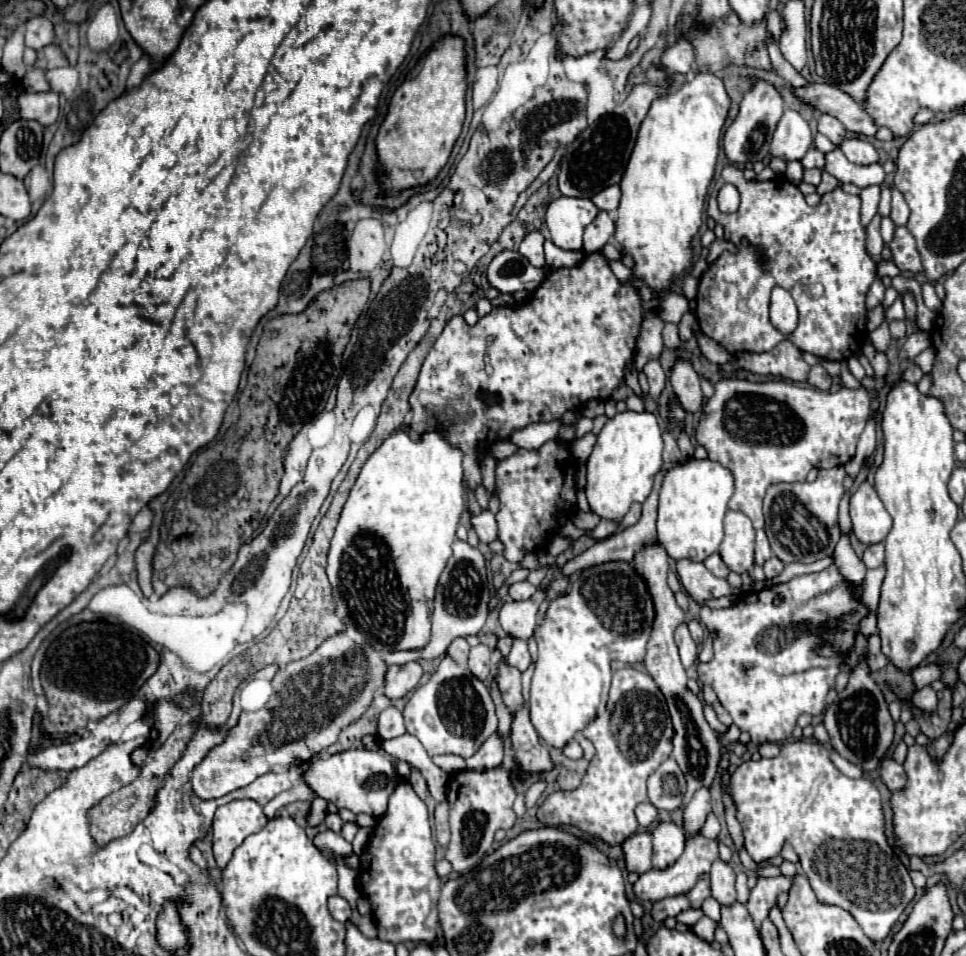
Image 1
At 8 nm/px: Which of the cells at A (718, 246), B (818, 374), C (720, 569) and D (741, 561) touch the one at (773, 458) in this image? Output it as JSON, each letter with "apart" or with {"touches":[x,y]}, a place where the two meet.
{"A":"apart","B":{"touches":[819,389]},"C":"apart","D":{"touches":[745,514]}}

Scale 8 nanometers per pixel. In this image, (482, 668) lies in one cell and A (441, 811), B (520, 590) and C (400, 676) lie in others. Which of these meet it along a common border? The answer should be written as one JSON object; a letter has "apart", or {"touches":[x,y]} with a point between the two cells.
{"A":"apart","B":"apart","C":"apart"}

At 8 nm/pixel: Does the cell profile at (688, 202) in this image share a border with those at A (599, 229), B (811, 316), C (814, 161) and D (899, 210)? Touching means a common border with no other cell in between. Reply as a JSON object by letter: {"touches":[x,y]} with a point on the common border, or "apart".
{"A":{"touches":[614,227]},"B":{"touches":[707,196]},"C":"apart","D":"apart"}

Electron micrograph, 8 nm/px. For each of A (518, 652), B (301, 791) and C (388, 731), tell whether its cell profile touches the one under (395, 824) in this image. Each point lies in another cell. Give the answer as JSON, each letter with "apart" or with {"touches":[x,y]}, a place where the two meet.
{"A":"apart","B":"apart","C":"apart"}

